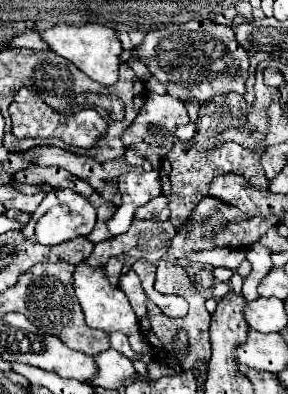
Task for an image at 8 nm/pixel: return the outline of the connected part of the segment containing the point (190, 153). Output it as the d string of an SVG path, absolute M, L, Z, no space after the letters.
M177 141L175 147L163 157L161 161L161 185L163 185L163 195L169 199L169 209L171 209L171 223L175 227L183 225L191 213L193 207L203 199L209 197L209 183L227 173L237 173L247 179L247 183L259 191L269 189L269 179L265 177L265 171L261 167L259 155L243 149L237 143L223 143L213 149L197 149L193 145L187 145L185 141Z

